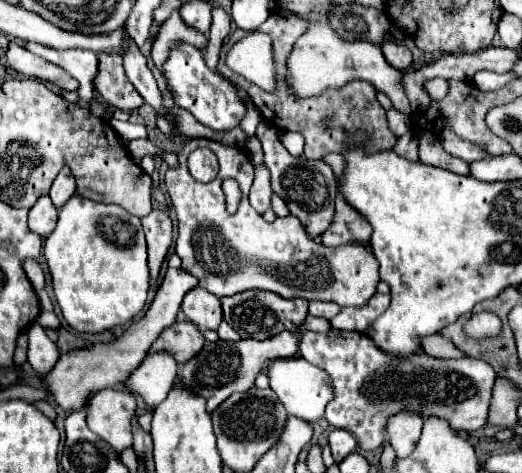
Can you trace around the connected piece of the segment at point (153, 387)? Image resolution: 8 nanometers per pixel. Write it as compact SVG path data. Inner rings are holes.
M156 353L142 361L142 365L126 379L126 387L132 393L142 395L146 405L154 409L158 403L162 403L172 387L172 381L176 379L178 365L168 353Z

